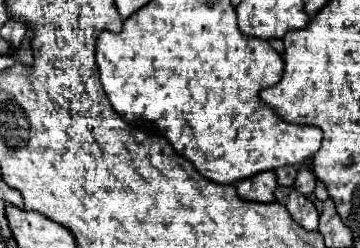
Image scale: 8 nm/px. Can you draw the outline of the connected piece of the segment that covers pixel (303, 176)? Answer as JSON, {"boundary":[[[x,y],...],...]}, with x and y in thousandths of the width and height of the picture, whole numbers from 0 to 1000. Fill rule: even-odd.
{"boundary":[[[833,677],[833,685],[828,685],[828,710],[822,710],[822,734],[817,734],[817,758],[822,758],[833,782],[856,790],[856,782],[872,774],[872,742],[878,742],[872,702],[867,702],[861,685],[850,685],[850,677]]]}

